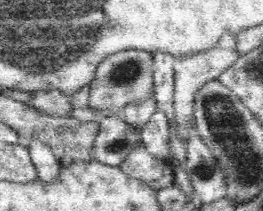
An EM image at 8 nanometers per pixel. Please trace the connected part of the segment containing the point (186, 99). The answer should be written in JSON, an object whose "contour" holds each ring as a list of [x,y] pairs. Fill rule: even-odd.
{"contour":[[[226,32],[225,34],[222,34],[221,38],[218,38],[218,44],[216,44],[214,48],[204,50],[204,52],[200,52],[200,54],[178,56],[175,60],[175,94],[173,95],[174,113],[176,116],[176,125],[179,131],[179,136],[185,140],[185,147],[186,142],[188,142],[188,136],[197,130],[193,121],[194,98],[196,98],[196,92],[198,92],[198,90],[202,90],[206,82],[217,80],[224,72],[226,72],[226,70],[229,70],[234,66],[234,62],[240,58],[240,54],[238,54],[238,51],[236,50],[237,42],[238,39],[236,38],[236,34]]]}

